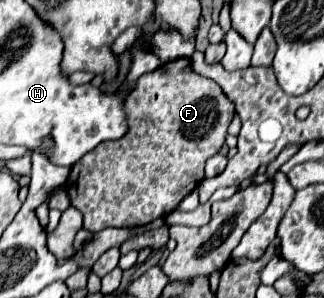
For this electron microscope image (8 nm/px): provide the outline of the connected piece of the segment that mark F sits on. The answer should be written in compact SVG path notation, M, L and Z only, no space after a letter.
M172 60L162 68L144 74L138 86L126 98L128 136L112 142L102 142L70 168L64 184L72 198L72 206L82 212L84 228L96 234L104 228L126 228L148 224L164 218L204 180L204 164L224 144L228 124L234 118L234 104L224 96L216 82L196 74L188 60Z

